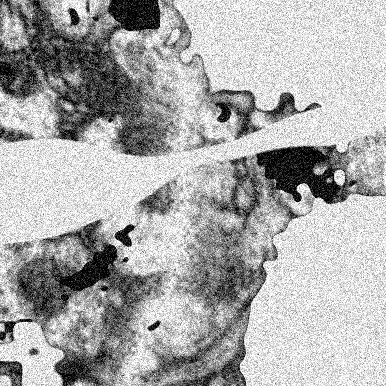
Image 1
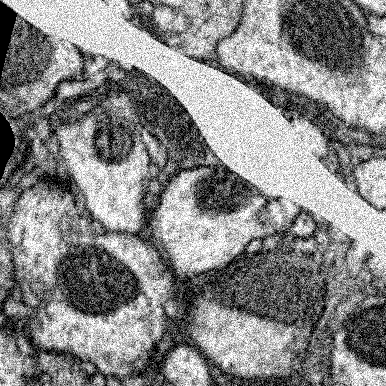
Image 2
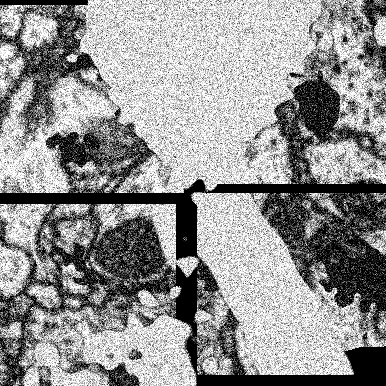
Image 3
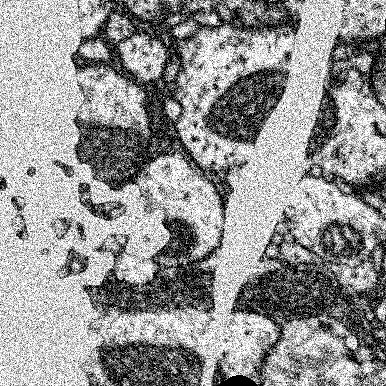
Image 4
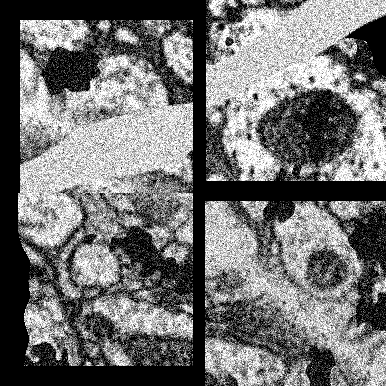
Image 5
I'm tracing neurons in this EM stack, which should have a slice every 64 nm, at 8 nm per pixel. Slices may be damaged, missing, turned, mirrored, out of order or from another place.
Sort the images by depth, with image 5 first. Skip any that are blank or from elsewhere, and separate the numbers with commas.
5, 4, 2, 1, 3

